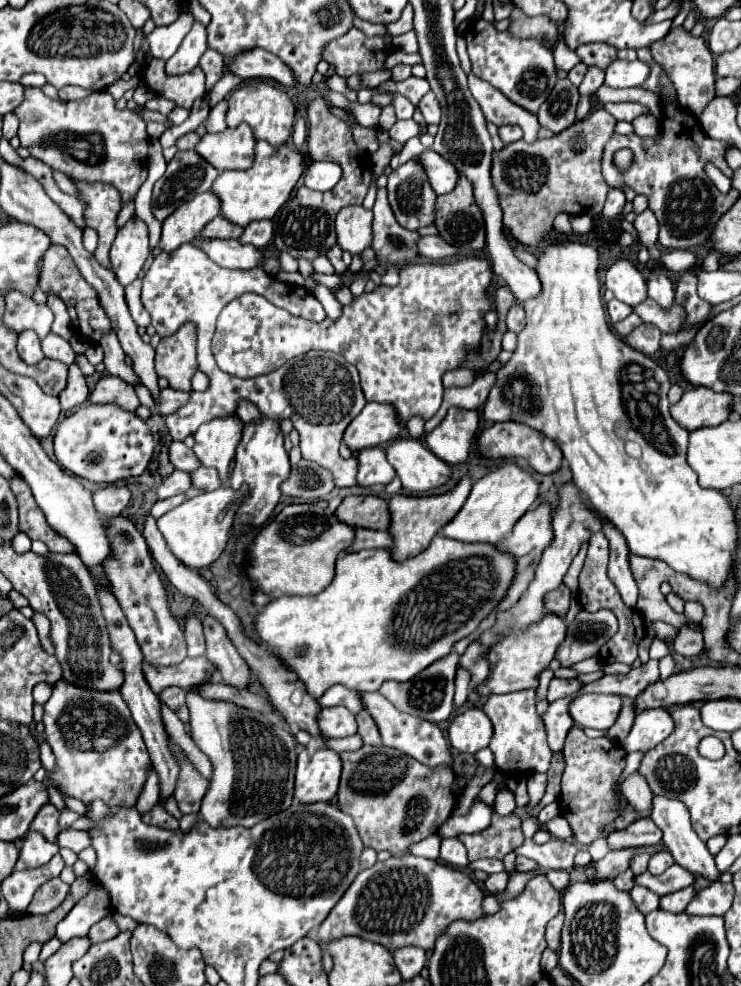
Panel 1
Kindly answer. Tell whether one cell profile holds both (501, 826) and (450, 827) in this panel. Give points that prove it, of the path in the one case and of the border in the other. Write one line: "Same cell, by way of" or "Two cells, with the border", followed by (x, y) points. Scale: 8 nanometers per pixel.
Two cells, with the border (459, 837), (461, 834), (478, 834), (479, 832), (483, 832), (483, 830), (489, 828), (489, 826), (491, 826), (493, 812)

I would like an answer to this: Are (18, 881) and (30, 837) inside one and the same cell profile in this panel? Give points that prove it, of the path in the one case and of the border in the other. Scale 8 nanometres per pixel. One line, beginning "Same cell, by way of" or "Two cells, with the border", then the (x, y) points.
Two cells, with the border (14, 871), (38, 868), (43, 864), (47, 864), (55, 854), (59, 853)

